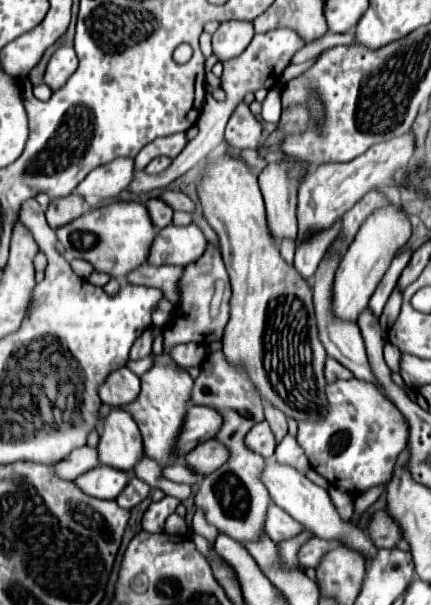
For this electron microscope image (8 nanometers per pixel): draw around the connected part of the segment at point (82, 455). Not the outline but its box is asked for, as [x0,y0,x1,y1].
[53,447,97,479]

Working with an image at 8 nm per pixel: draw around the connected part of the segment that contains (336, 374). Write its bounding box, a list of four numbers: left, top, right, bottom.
[325,357,351,383]

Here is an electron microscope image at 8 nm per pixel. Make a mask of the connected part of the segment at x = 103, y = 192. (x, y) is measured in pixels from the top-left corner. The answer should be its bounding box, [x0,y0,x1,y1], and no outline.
[75,159,133,203]

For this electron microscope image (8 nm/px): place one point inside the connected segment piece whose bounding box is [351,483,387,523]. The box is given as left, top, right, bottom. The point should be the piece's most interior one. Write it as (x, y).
(363, 501)

